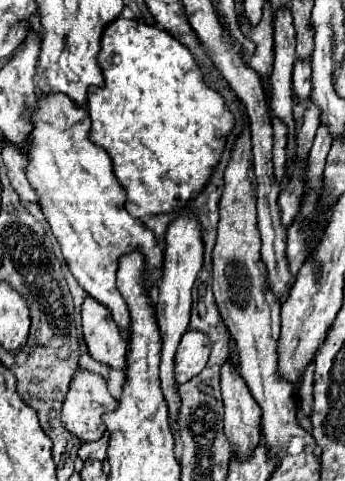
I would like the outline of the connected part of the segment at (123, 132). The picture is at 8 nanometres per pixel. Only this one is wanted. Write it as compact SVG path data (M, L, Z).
M117 17L115 21L111 21L105 29L103 29L103 37L101 37L101 49L99 49L99 55L97 55L97 61L99 61L99 67L103 71L103 85L101 87L91 87L87 89L87 111L89 111L89 117L91 117L91 131L89 131L89 139L103 147L111 161L113 161L113 171L115 171L115 177L119 179L121 187L125 189L127 193L127 201L125 201L125 209L137 217L137 219L143 219L147 215L157 215L157 213L171 213L171 211L177 211L181 207L187 205L187 201L193 197L193 193L201 191L205 187L205 183L209 181L211 177L211 171L213 167L217 165L219 157L221 157L221 151L223 151L223 143L225 143L225 137L229 135L231 127L233 127L233 115L229 113L229 109L225 107L225 101L223 97L211 89L209 85L203 83L201 79L201 73L197 71L197 63L193 59L193 55L189 53L189 49L185 45L181 45L171 33L167 33L165 29L159 29L155 25L147 25L147 23L141 23L141 21L135 21L135 19L123 19L123 17Z

